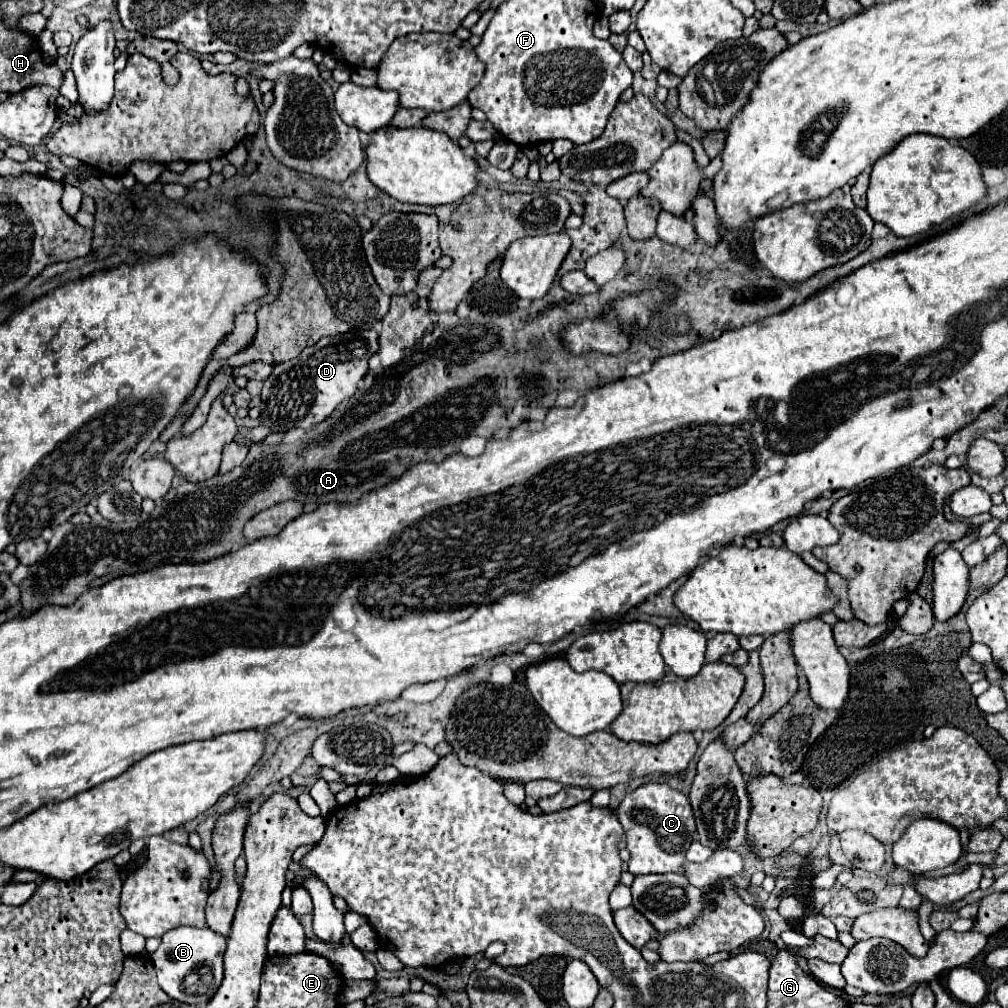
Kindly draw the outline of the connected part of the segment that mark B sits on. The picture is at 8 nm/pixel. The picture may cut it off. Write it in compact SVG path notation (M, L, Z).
M177 927L163 935L163 941L155 953L151 953L151 961L157 969L159 987L173 999L189 1005L207 1003L223 981L223 953L227 947L227 939L211 929L195 929L195 927Z

